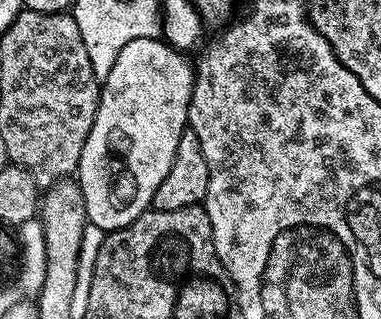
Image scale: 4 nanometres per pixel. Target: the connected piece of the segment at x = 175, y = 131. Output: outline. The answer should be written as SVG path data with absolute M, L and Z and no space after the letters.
M138 39L134 43L126 43L126 47L118 51L118 59L114 59L110 75L106 75L101 84L94 127L90 127L90 135L86 135L86 147L82 147L78 166L78 184L89 222L101 231L124 229L149 212L154 191L158 191L162 179L166 179L166 175L170 175L170 167L174 167L178 143L188 128L190 99L196 82L193 62L184 57L187 56L181 50L172 48L163 39Z

